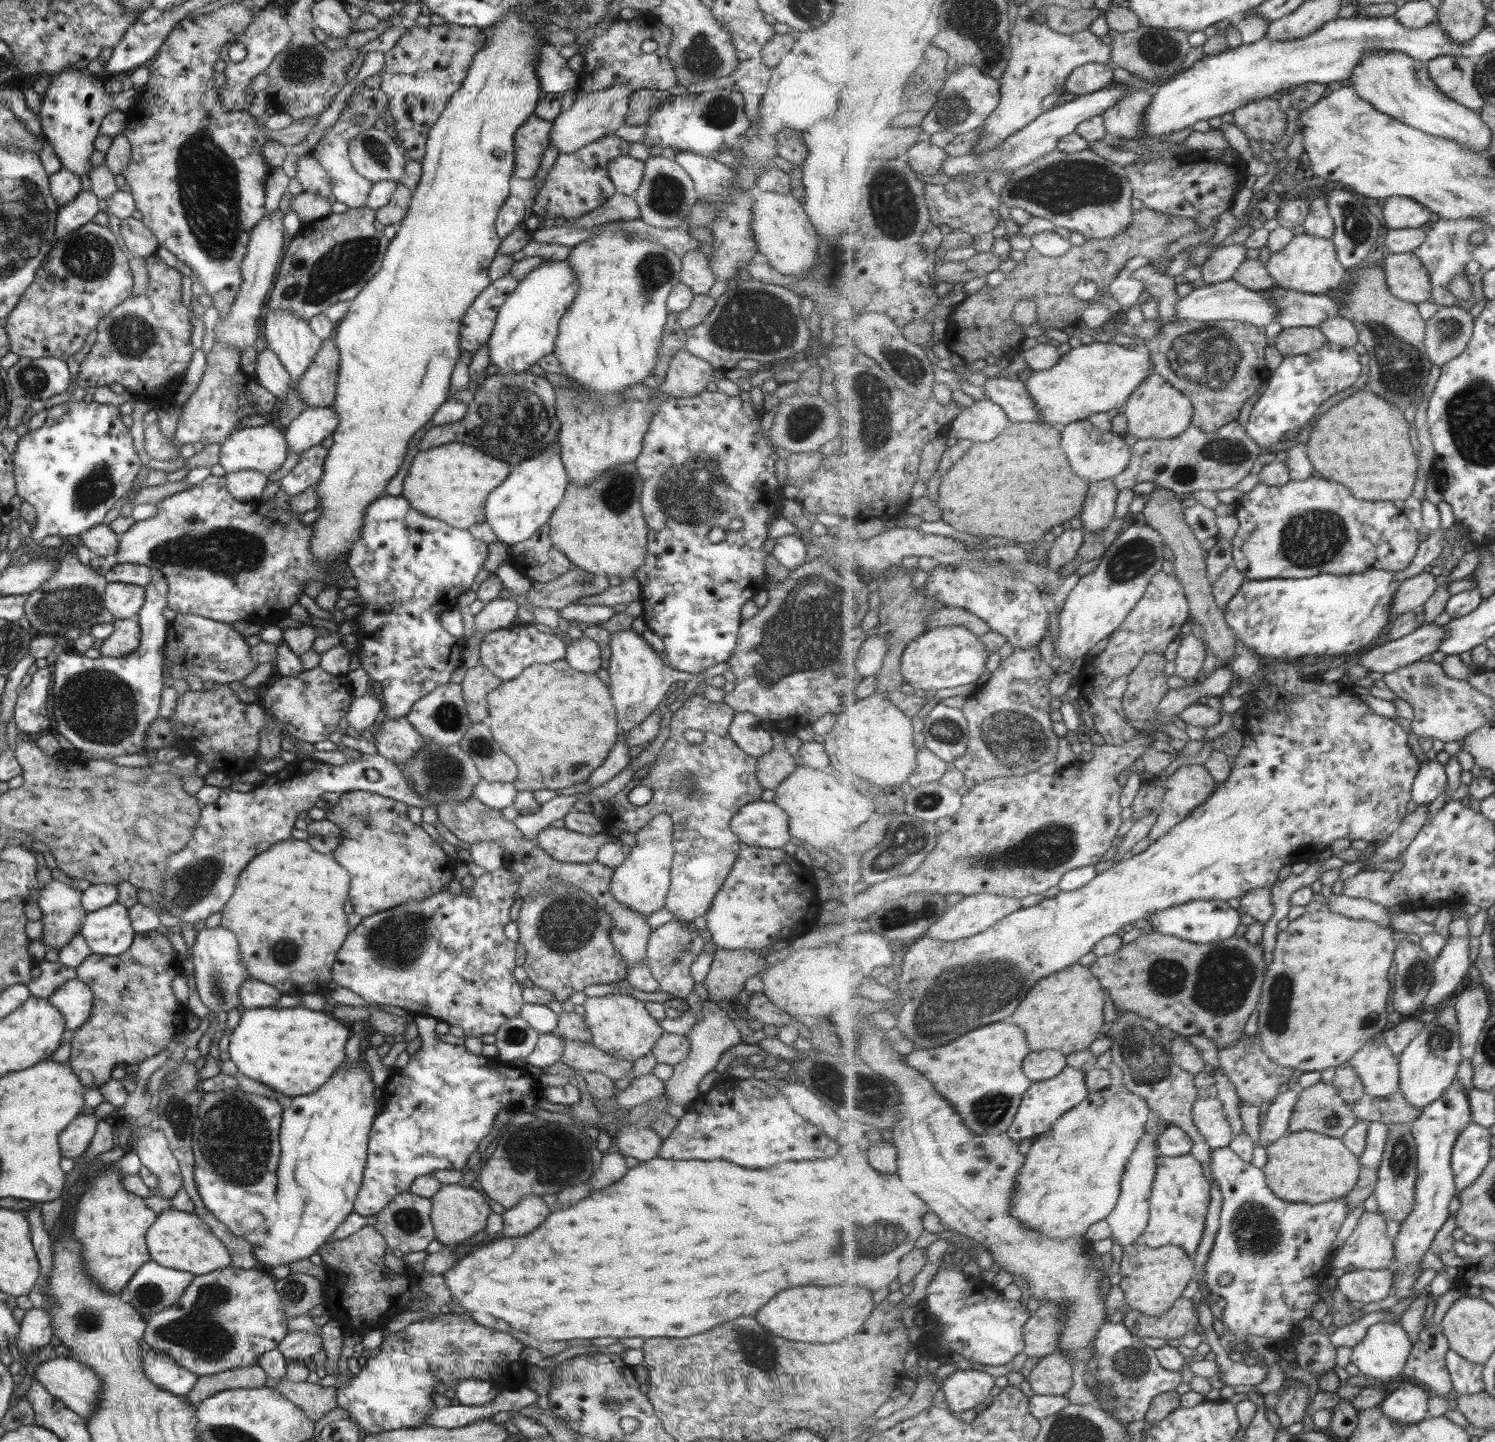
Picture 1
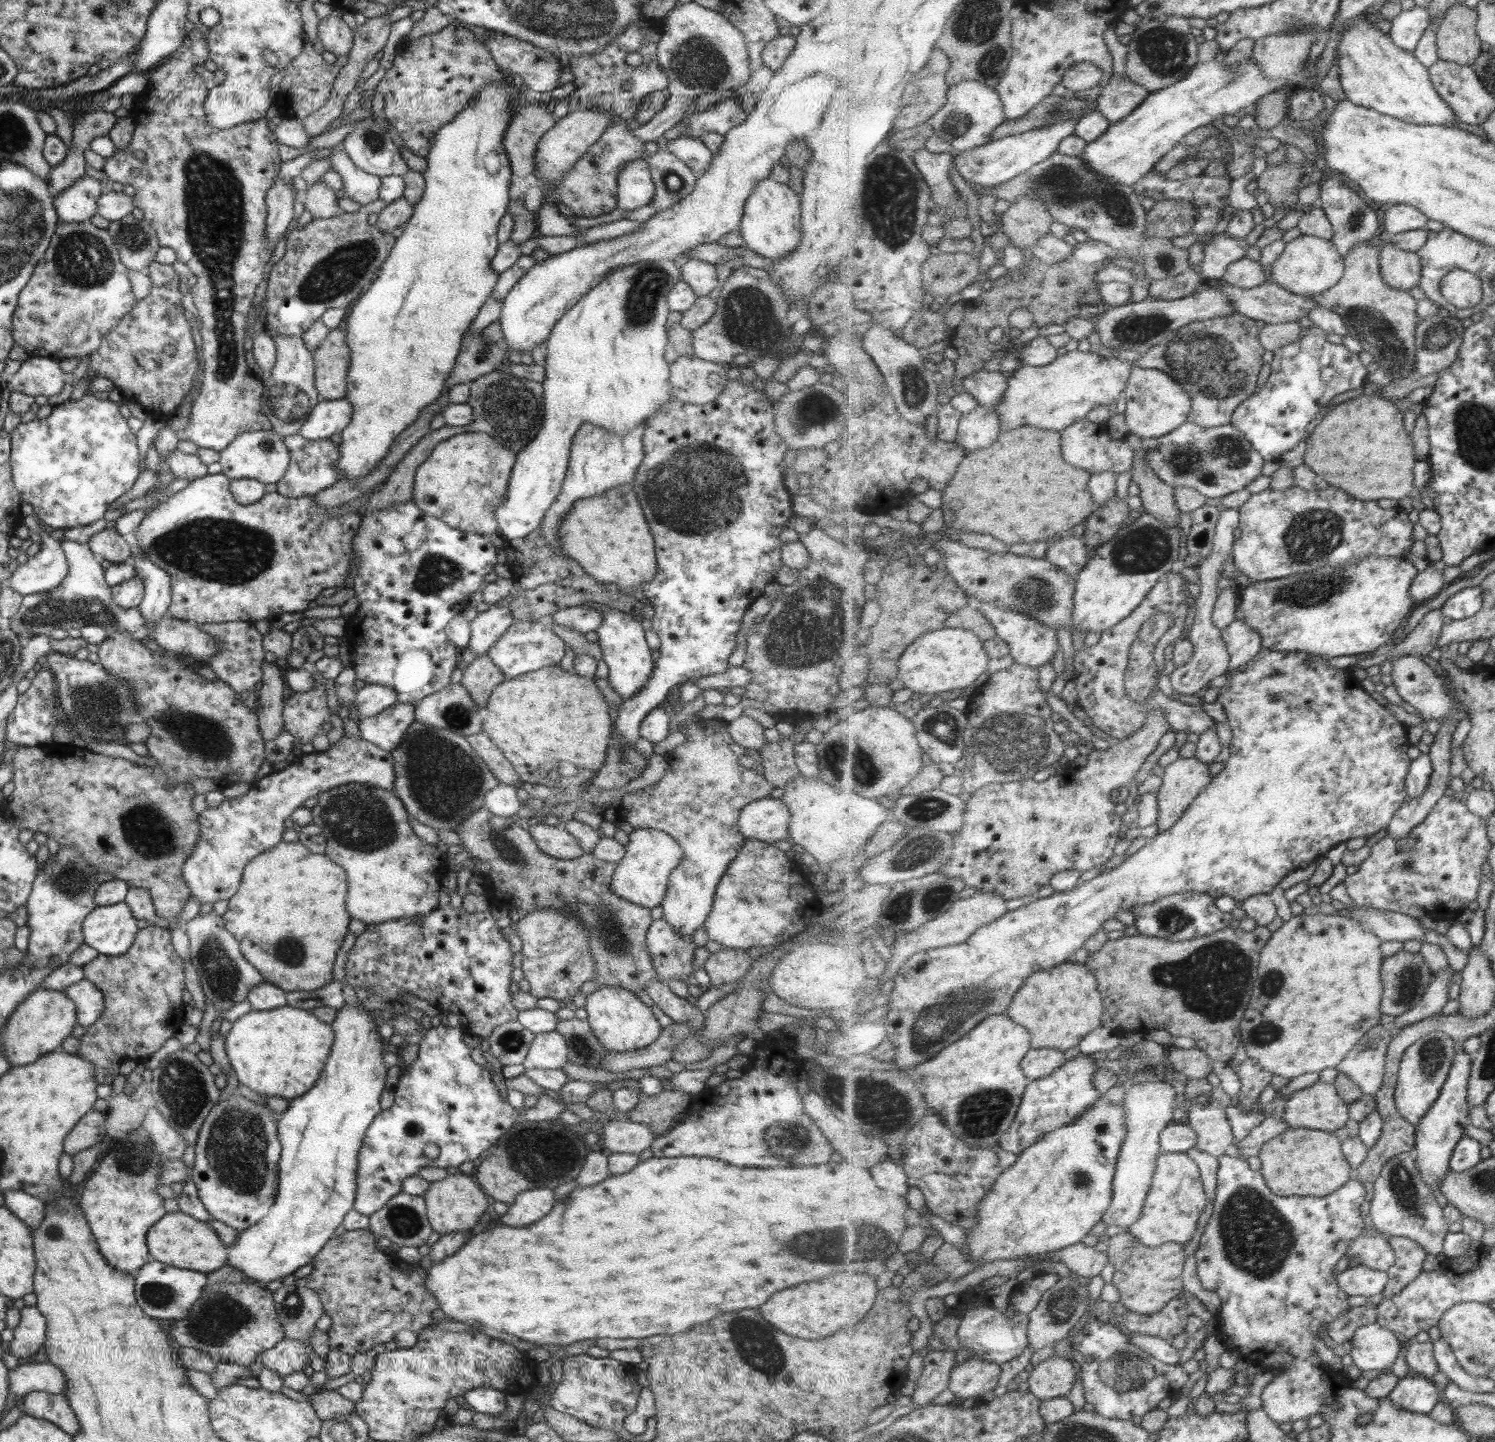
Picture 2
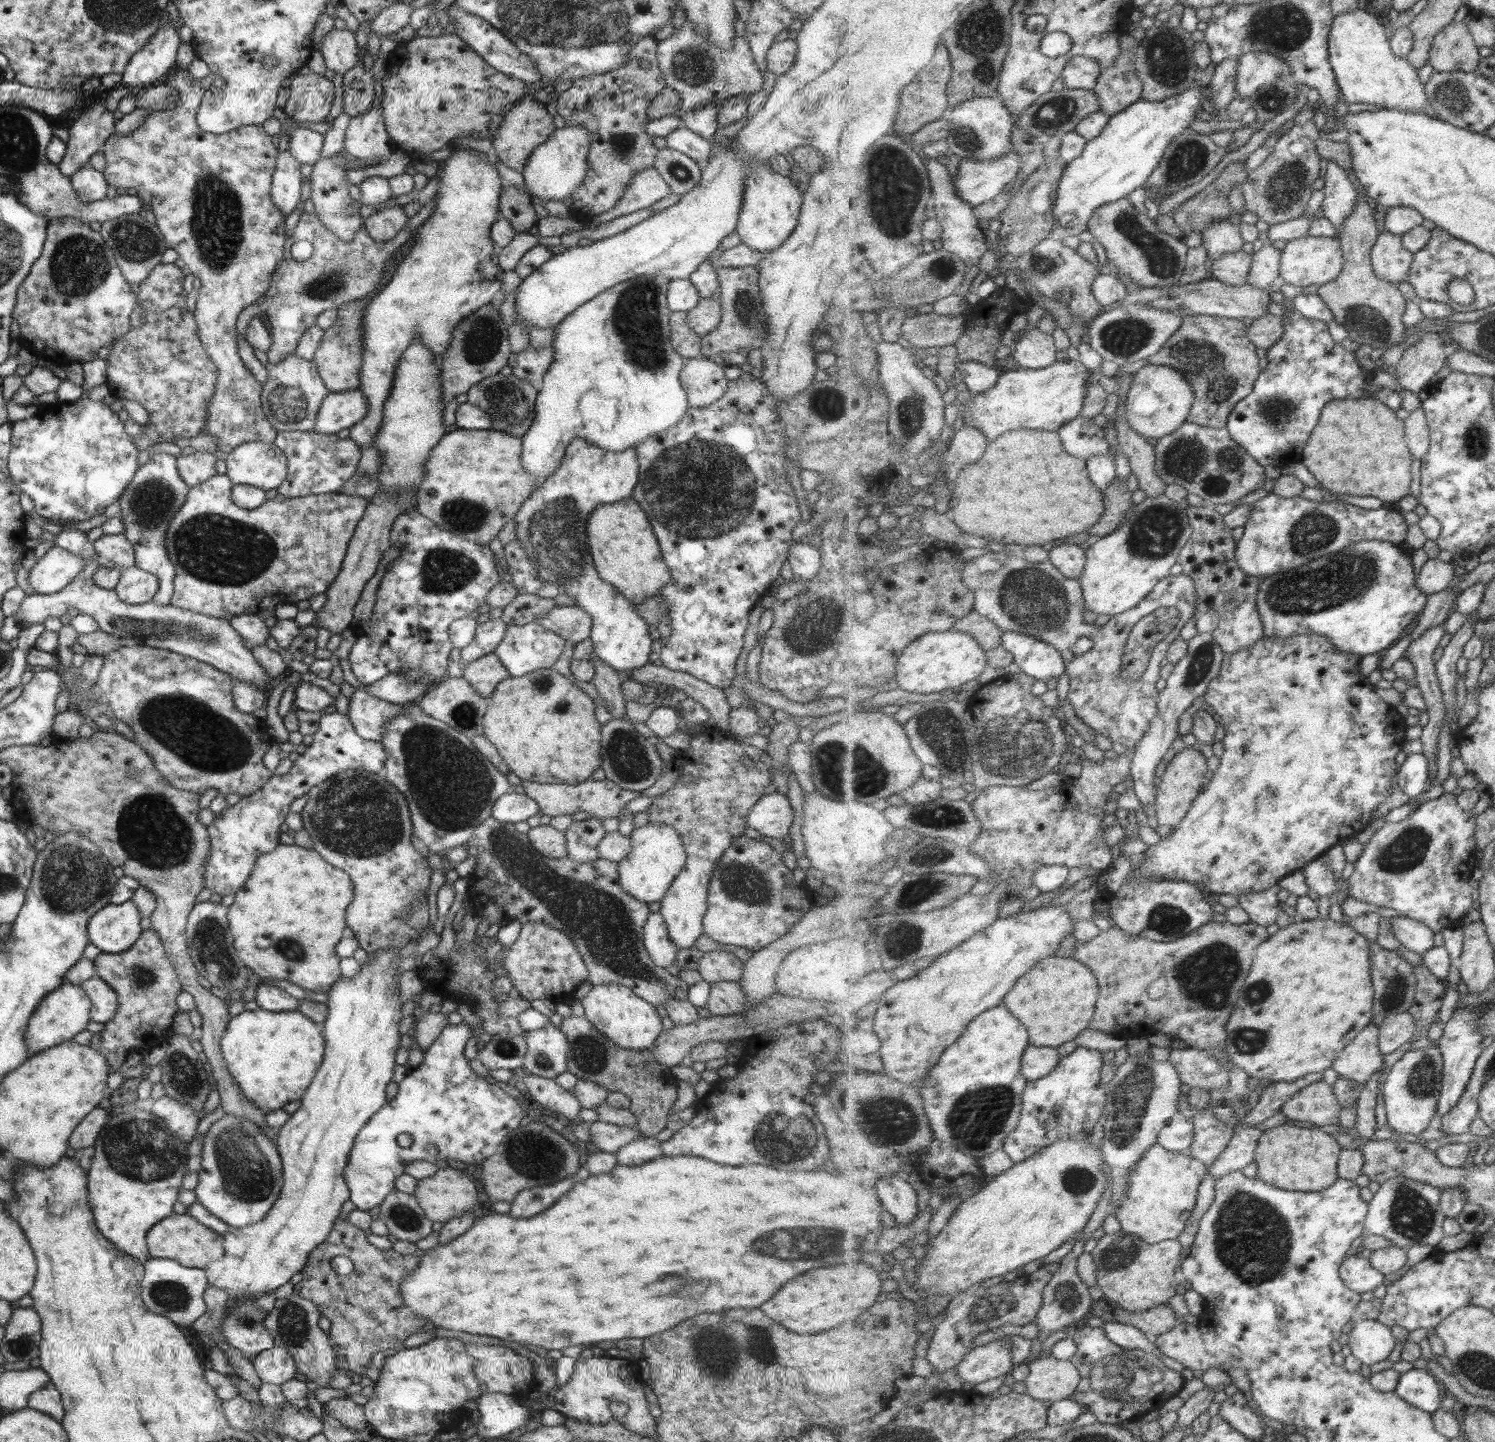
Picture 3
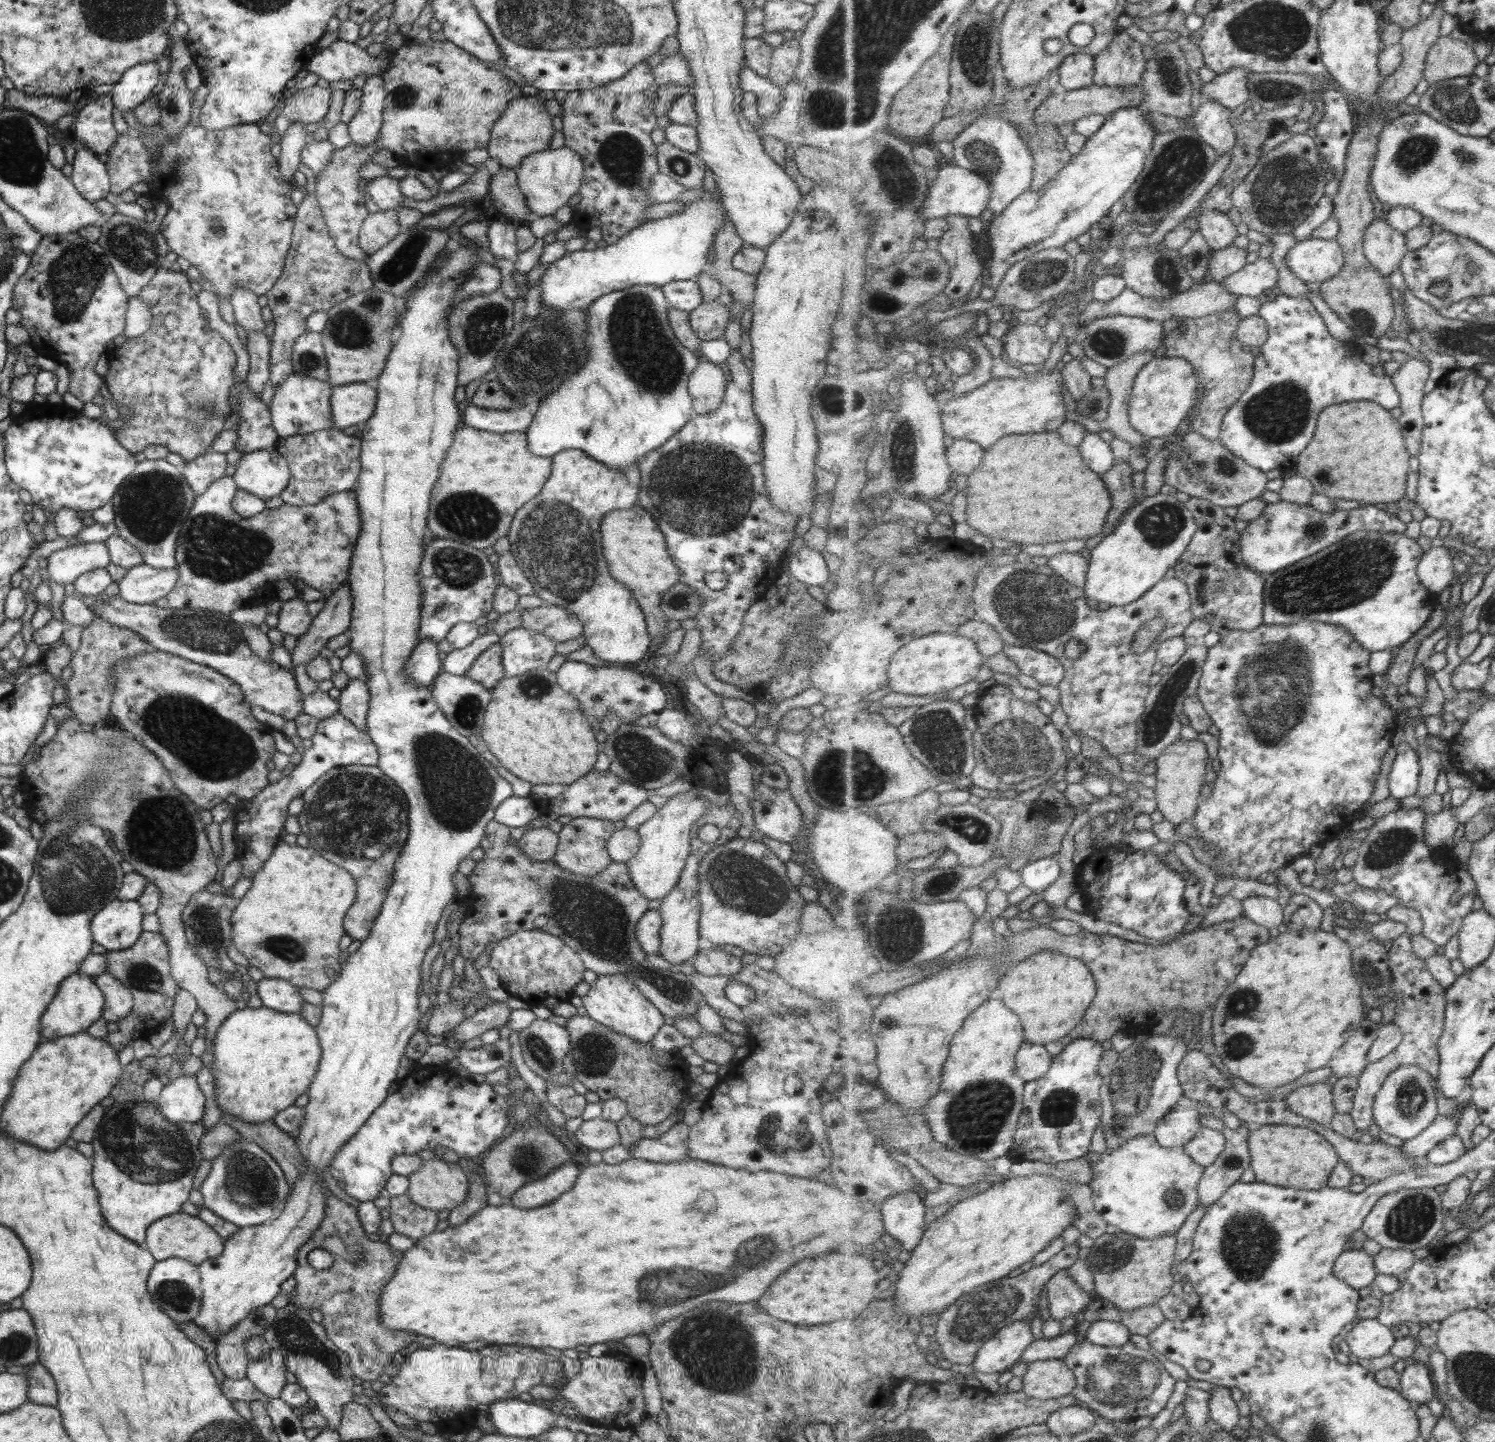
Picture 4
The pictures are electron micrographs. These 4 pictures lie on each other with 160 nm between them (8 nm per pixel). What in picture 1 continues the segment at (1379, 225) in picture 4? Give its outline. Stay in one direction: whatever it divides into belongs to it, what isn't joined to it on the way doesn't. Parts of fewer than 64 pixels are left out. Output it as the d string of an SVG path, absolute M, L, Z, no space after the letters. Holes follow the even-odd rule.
M1383 252L1384 270L1390 291L1404 301L1418 305L1432 298L1429 271L1414 253Z

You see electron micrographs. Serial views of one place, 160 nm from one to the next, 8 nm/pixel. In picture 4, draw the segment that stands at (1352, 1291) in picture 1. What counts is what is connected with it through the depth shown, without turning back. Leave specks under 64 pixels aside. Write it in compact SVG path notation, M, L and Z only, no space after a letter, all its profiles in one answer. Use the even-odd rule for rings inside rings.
M1362 1248L1343 1251L1334 1263L1335 1277L1342 1279L1356 1289L1371 1286L1378 1275L1374 1256L1370 1256Z

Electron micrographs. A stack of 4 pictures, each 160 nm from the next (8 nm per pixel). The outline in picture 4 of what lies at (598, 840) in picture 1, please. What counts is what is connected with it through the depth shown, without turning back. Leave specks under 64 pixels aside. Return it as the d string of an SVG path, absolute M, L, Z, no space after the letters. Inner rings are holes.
M546 826L529 828L516 841L516 845L527 858L543 862L552 858L557 841L558 836Z

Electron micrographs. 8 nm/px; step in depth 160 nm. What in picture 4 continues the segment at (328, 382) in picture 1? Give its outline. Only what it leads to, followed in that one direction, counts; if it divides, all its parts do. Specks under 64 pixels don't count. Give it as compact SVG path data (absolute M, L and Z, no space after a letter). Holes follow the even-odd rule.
M373 287L362 290L357 294L352 294L349 298L342 300L338 304L331 306L327 310L327 324L320 332L321 344L324 350L328 368L328 380L331 387L342 385L343 383L362 382L377 378L385 366L385 357L391 350L394 337L396 335L396 314L399 298L387 291L375 290Z

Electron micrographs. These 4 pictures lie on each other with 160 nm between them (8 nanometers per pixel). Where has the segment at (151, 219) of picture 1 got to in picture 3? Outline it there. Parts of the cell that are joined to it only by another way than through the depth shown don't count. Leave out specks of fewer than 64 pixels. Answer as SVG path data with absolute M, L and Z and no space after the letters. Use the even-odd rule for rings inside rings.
M171 70L158 83L178 90L177 103L167 111L151 112L145 122L127 136L115 133L109 136L101 146L105 160L103 179L113 188L136 190L143 208L154 214L155 225L166 248L175 250L187 270L200 280L192 314L199 340L214 362L217 373L215 392L206 406L206 425L201 433L215 436L218 450L226 453L244 442L258 440L272 443L277 432L265 418L260 405L262 384L255 380L237 355L234 324L243 309L254 304L259 296L264 296L284 255L283 245L287 237L283 229L285 216L276 209L270 195L279 152L261 126L240 126L221 136L201 130L195 122L195 113L205 91L199 81L191 79L186 73Z

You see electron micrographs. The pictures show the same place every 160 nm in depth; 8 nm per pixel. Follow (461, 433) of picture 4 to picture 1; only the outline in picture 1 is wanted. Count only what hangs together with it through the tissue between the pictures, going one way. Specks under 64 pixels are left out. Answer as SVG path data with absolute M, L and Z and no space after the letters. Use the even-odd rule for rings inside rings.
M459 441L419 452L414 458L402 480L400 496L406 498L409 506L420 514L459 530L467 530L474 524L485 521L487 495L508 477L511 467L506 462L485 456L475 447Z

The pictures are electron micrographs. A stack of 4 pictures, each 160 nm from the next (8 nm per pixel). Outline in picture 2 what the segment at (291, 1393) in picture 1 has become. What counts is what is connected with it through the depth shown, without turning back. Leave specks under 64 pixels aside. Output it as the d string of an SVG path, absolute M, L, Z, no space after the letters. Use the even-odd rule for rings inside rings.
M321 1390L306 1396L315 1414L323 1421L331 1423L344 1420L354 1410L354 1402L342 1397L337 1390Z

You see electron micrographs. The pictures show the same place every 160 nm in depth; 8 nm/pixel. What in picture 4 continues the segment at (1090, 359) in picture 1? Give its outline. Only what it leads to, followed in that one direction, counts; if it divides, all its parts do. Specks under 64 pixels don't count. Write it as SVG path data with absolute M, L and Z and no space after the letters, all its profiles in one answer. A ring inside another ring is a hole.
M1055 368L1048 373L1041 373L1038 377L991 378L976 389L942 403L943 428L953 439L972 440L986 450L1007 435L1057 431L1067 418L1061 386L1067 388L1064 374L1062 370Z

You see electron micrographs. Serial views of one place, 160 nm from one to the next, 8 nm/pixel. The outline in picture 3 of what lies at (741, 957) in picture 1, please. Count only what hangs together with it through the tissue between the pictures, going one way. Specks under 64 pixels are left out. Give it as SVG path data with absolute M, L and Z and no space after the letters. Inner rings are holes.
M710 951L703 953L697 962L696 971L702 980L709 984L713 982L740 981L742 975L741 961L732 953Z

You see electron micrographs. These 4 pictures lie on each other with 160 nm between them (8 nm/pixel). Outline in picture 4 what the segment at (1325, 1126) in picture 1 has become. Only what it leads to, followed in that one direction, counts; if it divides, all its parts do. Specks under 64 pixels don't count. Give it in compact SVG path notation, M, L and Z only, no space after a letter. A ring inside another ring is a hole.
M1324 1083L1296 1088L1284 1098L1284 1101L1293 1112L1323 1126L1330 1126L1337 1114L1333 1086Z

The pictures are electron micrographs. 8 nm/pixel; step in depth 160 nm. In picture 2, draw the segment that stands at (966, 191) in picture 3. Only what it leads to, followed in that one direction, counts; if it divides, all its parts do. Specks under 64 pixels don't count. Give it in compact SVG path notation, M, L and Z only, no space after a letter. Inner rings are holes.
M1076 116L1067 122L1052 124L1043 128L1034 128L1029 132L1014 134L1001 140L991 140L983 146L973 150L961 152L954 157L954 168L960 173L965 181L980 184L986 188L994 188L999 184L1007 183L1023 173L1027 173L1033 166L1047 161L1055 154L1061 141L1075 134L1077 123L1082 116Z

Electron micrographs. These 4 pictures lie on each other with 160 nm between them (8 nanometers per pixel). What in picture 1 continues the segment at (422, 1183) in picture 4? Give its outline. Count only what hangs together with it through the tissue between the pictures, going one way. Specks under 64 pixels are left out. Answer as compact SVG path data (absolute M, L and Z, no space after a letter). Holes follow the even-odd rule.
M460 1182L441 1185L428 1199L431 1201L430 1221L434 1238L442 1245L452 1247L484 1230L485 1220L491 1211L487 1205L488 1199L483 1193L473 1187L464 1187Z

